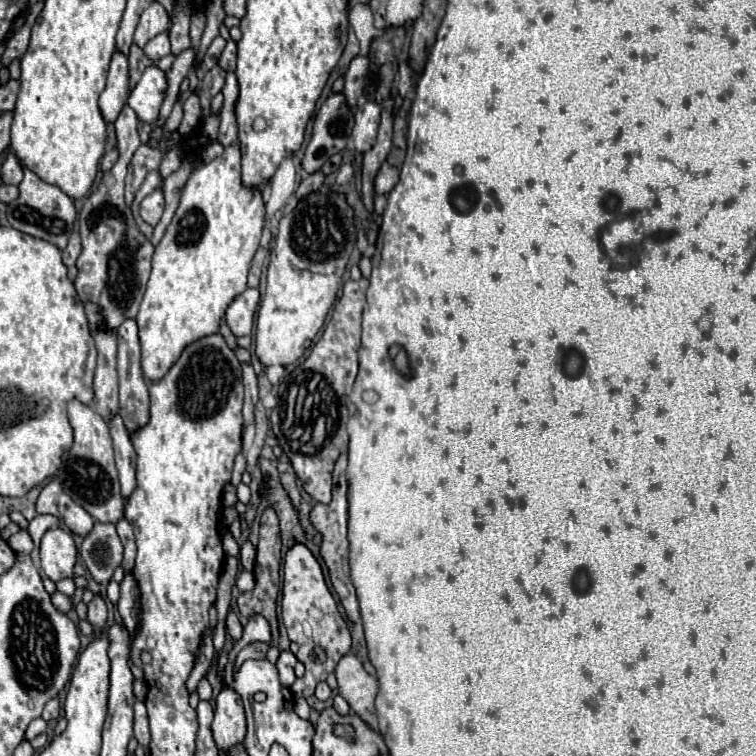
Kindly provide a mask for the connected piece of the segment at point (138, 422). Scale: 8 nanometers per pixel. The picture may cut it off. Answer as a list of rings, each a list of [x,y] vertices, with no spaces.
[[[125,319],[121,327],[117,329],[117,375],[119,375],[119,403],[121,403],[121,419],[127,427],[129,435],[141,429],[149,423],[149,391],[147,381],[141,373],[141,349],[139,349],[139,335],[137,335],[137,323],[133,319]]]

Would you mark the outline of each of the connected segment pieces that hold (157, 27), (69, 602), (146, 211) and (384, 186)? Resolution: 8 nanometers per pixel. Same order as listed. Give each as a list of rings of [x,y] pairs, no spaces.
[[[153,1],[139,19],[139,25],[135,29],[135,45],[145,47],[145,43],[149,39],[153,39],[159,33],[167,33],[169,31],[169,13],[165,11],[165,7],[157,1]]]
[[[55,591],[55,593],[51,595],[51,601],[53,601],[53,605],[55,605],[55,609],[57,609],[59,613],[69,613],[69,611],[73,609],[73,599],[71,599],[69,595],[59,593],[59,591]]]
[[[161,189],[153,191],[151,195],[147,195],[147,197],[141,201],[139,207],[141,207],[141,217],[143,217],[147,223],[151,223],[151,225],[159,223],[161,213],[163,213],[163,207],[165,207],[163,191],[161,191]]]
[[[383,163],[375,179],[375,193],[383,193],[383,195],[389,193],[397,181],[399,181],[399,171],[393,165]]]

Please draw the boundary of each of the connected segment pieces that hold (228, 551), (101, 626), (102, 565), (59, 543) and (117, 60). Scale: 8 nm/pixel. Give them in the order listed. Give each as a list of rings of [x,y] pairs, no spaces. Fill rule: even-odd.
[[[227,531],[222,539],[222,546],[226,556],[238,556],[240,553],[240,546],[234,539],[233,535]]]
[[[95,595],[93,601],[89,603],[89,615],[87,615],[87,621],[93,625],[93,635],[99,635],[99,631],[105,631],[105,623],[107,623],[107,607],[105,607],[105,601]]]
[[[95,523],[79,549],[91,577],[97,583],[111,581],[123,559],[123,545],[113,523]]]
[[[61,527],[47,529],[41,539],[39,557],[41,557],[41,569],[49,579],[59,581],[71,577],[77,557],[77,549],[71,533],[67,533]]]
[[[121,51],[113,53],[109,75],[107,75],[107,87],[99,97],[99,109],[105,117],[105,121],[115,121],[119,111],[123,109],[129,95],[129,67],[127,57]]]

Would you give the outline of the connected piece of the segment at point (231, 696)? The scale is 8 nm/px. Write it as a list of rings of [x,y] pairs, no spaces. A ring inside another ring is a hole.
[[[223,685],[217,701],[215,701],[215,719],[213,719],[213,737],[219,749],[229,751],[233,745],[245,741],[245,713],[243,713],[243,703],[231,687]]]

